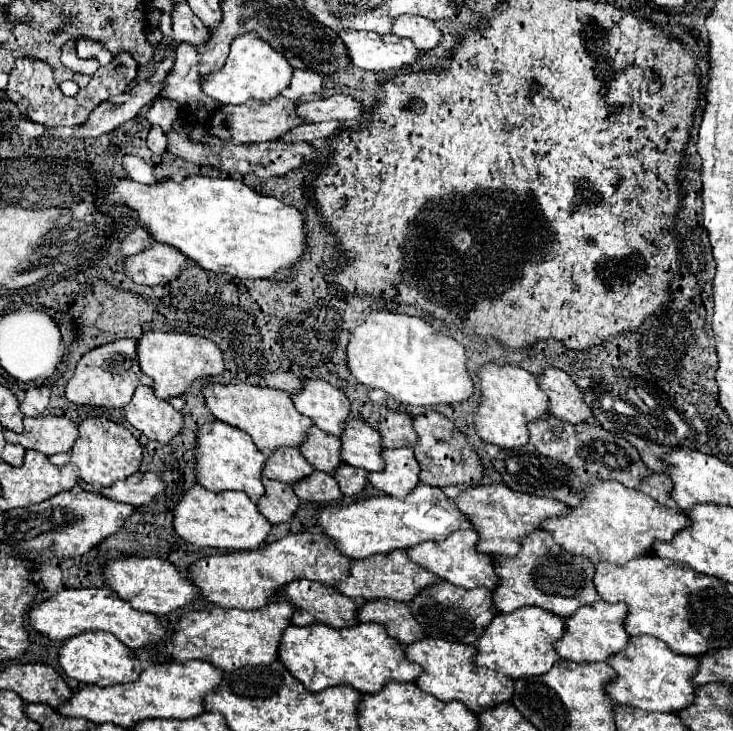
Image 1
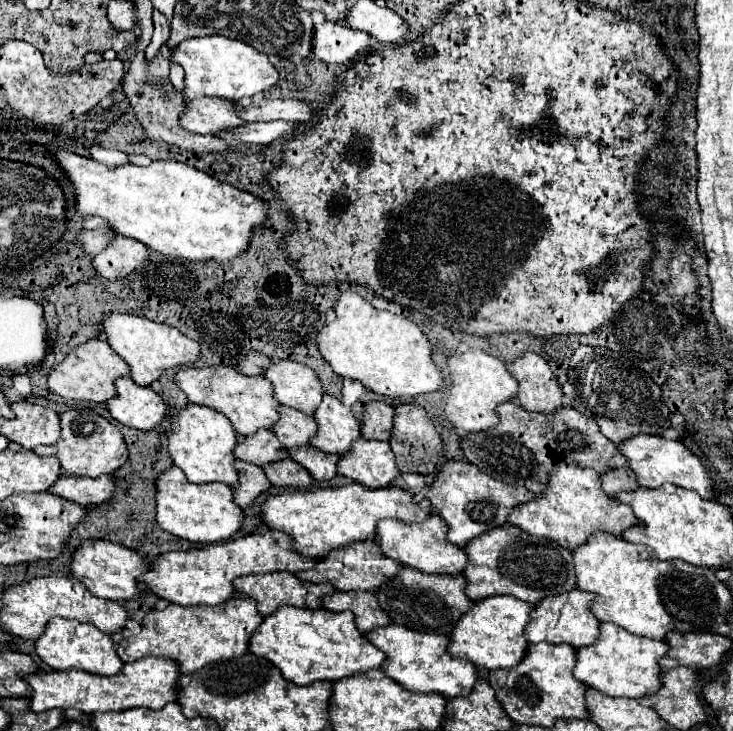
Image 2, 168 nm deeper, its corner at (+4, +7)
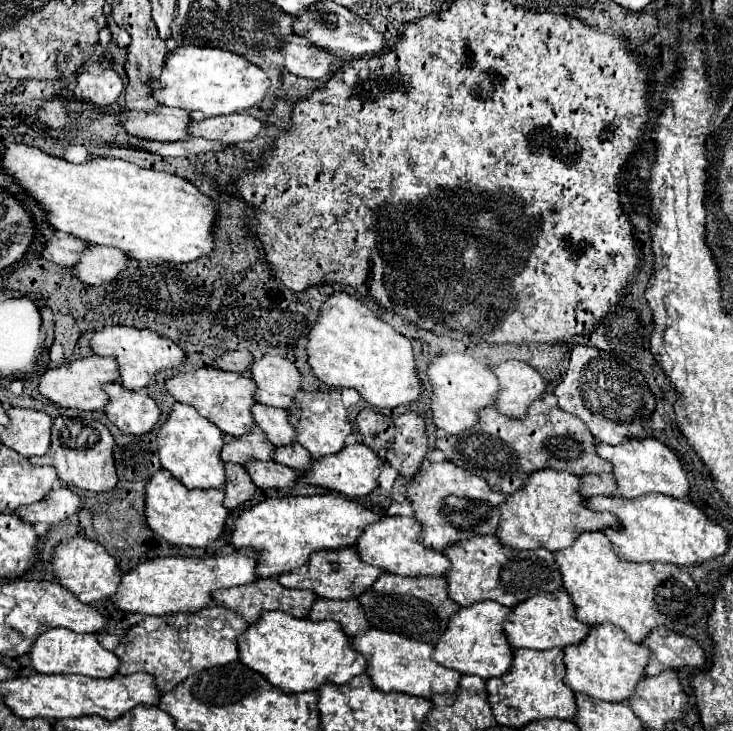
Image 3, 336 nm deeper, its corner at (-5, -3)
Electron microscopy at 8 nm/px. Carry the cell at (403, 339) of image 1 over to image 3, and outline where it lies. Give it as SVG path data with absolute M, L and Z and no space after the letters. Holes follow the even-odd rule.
M336 292L332 294L324 304L320 318L310 330L308 338L308 360L310 366L322 382L328 386L336 388L354 388L360 392L360 396L376 408L396 408L400 404L412 404L422 398L424 386L422 380L416 374L416 360L414 360L414 350L412 342L396 332L390 324L378 320L358 298L346 294L346 292Z

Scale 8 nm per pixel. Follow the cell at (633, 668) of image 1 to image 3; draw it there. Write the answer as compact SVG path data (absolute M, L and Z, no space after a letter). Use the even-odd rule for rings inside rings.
M604 622L602 626L592 628L582 644L564 648L564 654L564 682L574 692L584 692L592 698L608 702L626 702L634 696L638 682L646 676L646 666L652 656L646 646L630 642L628 634L622 628L612 626L612 622Z

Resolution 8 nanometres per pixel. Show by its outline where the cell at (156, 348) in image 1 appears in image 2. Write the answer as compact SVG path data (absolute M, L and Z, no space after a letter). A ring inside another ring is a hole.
M107 314L103 318L103 334L107 336L109 346L127 362L129 378L139 386L149 386L155 382L167 368L191 364L199 360L199 344L183 336L177 328L167 324L157 324L133 314Z

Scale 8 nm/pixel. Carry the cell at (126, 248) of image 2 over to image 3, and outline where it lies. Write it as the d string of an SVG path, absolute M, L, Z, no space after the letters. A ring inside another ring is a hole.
M90 246L72 272L90 286L102 286L118 280L118 276L128 268L128 262L130 258L118 248Z

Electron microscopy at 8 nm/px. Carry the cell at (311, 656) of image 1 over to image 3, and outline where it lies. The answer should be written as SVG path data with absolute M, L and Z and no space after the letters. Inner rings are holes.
M264 612L240 638L240 662L264 674L272 684L284 692L318 690L326 682L346 684L354 676L366 672L366 658L352 648L350 636L336 622L312 622L308 618L294 618L284 612Z

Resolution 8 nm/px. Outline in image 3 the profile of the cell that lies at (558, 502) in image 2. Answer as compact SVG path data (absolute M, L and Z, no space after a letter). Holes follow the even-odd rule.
M540 470L532 474L526 486L518 490L518 494L508 496L500 510L502 518L496 536L512 548L546 548L556 552L572 546L580 532L602 532L606 526L618 526L616 516L594 512L584 504L578 476L560 470Z

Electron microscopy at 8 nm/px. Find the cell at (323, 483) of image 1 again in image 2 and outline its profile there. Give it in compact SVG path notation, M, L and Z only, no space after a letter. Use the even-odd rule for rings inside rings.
M291 458L279 460L275 464L263 464L261 466L267 480L277 488L309 488L313 484L313 478L307 470L301 468L301 464L293 462Z

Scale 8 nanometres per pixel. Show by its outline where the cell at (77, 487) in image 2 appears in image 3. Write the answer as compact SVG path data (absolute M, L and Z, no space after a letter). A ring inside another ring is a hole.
M56 488L44 500L32 506L20 506L16 514L32 524L38 524L38 522L58 524L66 516L72 516L74 512L78 512L80 508L82 508L82 498L76 492L72 492L70 488Z

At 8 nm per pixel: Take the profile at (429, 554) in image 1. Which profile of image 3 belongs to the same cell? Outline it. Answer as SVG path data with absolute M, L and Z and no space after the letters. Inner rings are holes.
M386 516L380 522L368 526L368 530L358 540L356 548L364 562L384 568L398 576L444 576L452 566L450 560L442 552L426 548L420 542L420 534L422 534L422 524L416 522L416 518Z

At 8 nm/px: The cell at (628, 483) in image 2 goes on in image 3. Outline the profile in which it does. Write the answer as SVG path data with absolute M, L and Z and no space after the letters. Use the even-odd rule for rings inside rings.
M588 474L580 480L580 494L584 494L586 500L594 496L614 496L618 492L618 484L612 474Z

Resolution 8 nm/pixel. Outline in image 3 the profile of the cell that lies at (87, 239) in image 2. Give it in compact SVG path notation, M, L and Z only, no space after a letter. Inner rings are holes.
M60 232L60 234L54 234L52 238L48 238L42 256L60 266L74 266L82 258L82 252L88 246L90 246L88 242Z

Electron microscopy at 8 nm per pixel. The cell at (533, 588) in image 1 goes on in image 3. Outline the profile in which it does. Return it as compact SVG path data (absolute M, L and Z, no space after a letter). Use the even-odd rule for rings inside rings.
M480 536L480 538L470 538L468 542L456 542L456 546L448 546L448 550L444 550L444 554L452 562L452 568L446 574L450 596L460 606L472 606L472 604L482 602L482 600L494 600L498 604L514 608L516 604L526 602L528 598L540 594L540 590L542 592L564 590L562 574L558 570L554 554L550 550L546 550L546 548L538 548L538 550L512 550L510 546L504 546L496 536Z

